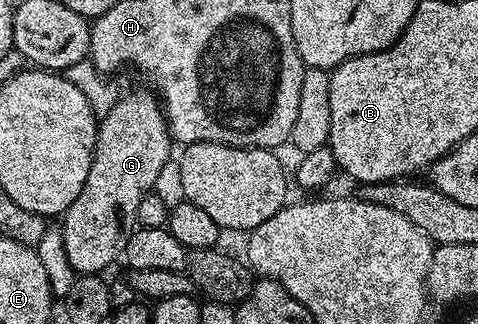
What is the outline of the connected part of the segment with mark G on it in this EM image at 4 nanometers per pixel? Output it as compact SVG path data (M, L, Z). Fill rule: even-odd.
M150 89L124 93L108 114L102 115L93 152L93 164L89 168L89 177L85 179L85 188L77 195L77 200L69 204L61 216L61 229L65 236L65 252L69 255L69 264L73 264L76 275L104 273L106 266L124 257L127 241L132 230L136 229L137 208L145 196L156 189L155 181L163 174L167 166L167 157L171 154L173 139L167 131L167 115L163 113L160 99Z

